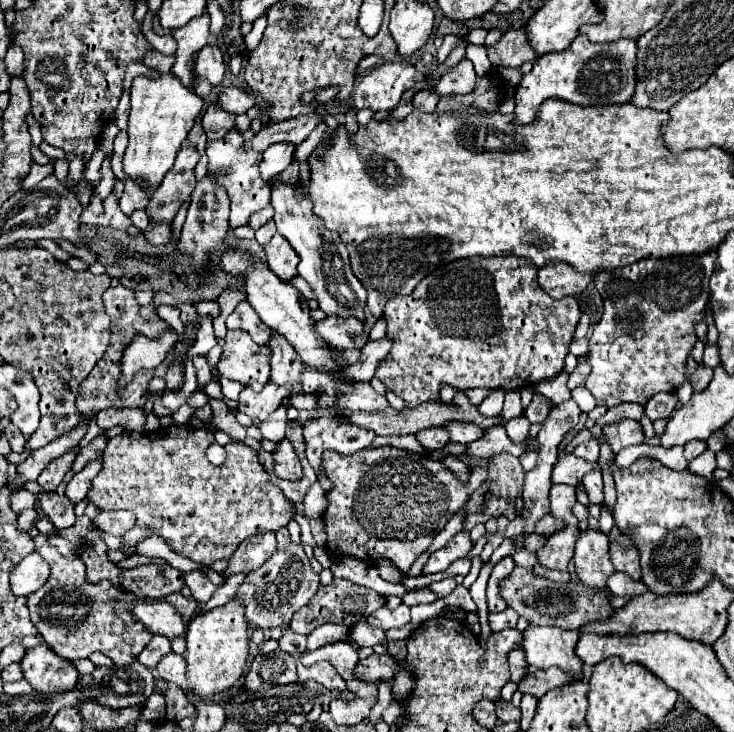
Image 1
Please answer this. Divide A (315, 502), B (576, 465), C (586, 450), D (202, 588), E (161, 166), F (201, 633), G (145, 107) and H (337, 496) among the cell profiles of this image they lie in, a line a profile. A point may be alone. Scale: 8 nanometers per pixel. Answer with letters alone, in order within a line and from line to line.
A
B
C
D
E G
F
H

